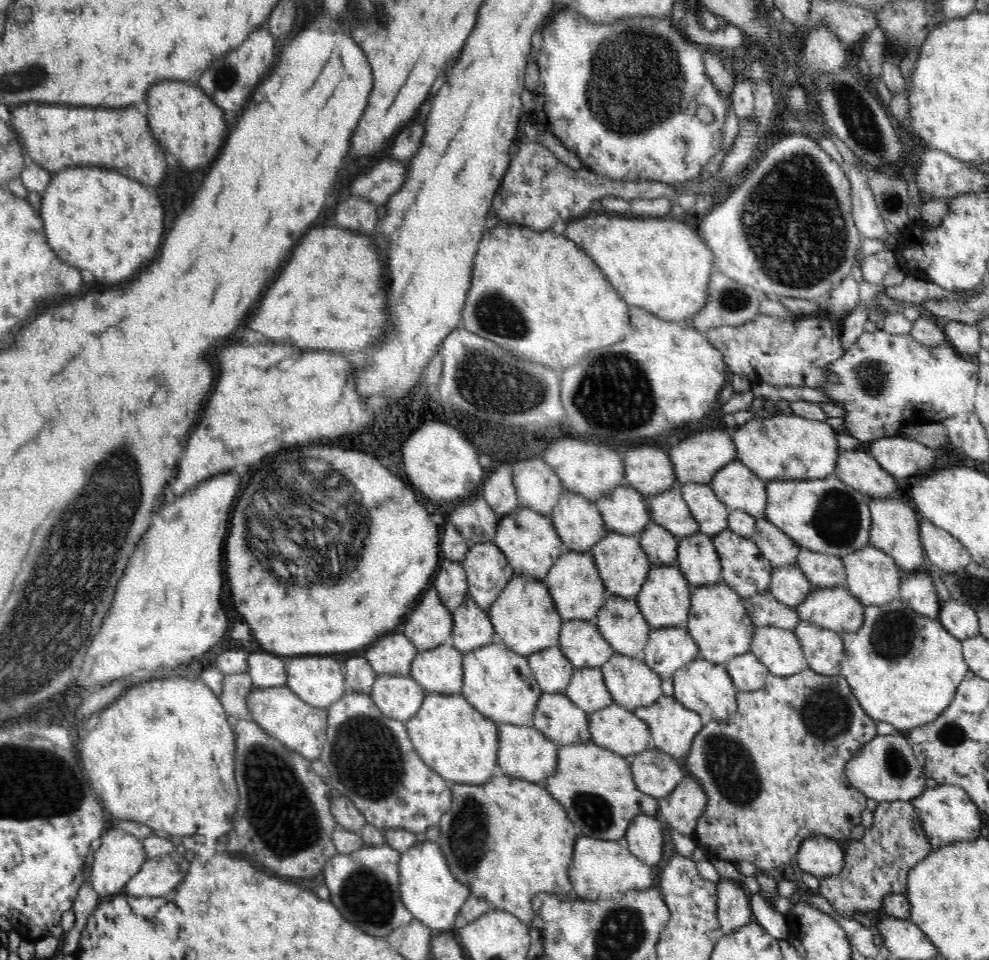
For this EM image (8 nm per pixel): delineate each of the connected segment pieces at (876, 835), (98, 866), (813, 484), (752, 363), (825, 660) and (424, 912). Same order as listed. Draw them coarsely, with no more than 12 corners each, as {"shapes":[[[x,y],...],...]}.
{"shapes":[[[911,801],[877,803],[873,825],[820,879],[844,917],[880,912],[931,851]],[[109,828],[93,854],[101,899],[123,892],[148,859],[143,841]],[[834,474],[766,482],[764,517],[800,548],[869,544],[872,497]],[[827,294],[810,315],[759,314],[704,335],[727,370],[824,386],[844,354]],[[799,620],[793,630],[809,668],[840,675],[841,634]],[[418,842],[399,860],[399,891],[413,918],[453,930],[471,895],[442,849]]]}

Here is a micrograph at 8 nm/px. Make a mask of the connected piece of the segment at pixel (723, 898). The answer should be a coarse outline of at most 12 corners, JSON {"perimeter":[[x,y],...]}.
{"perimeter":[[720,877],[717,917],[723,934],[752,922],[749,895]]}

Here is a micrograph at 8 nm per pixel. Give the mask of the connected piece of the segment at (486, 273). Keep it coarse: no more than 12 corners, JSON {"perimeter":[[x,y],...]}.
{"perimeter":[[498,223],[466,330],[566,364],[630,330],[575,242]]}

